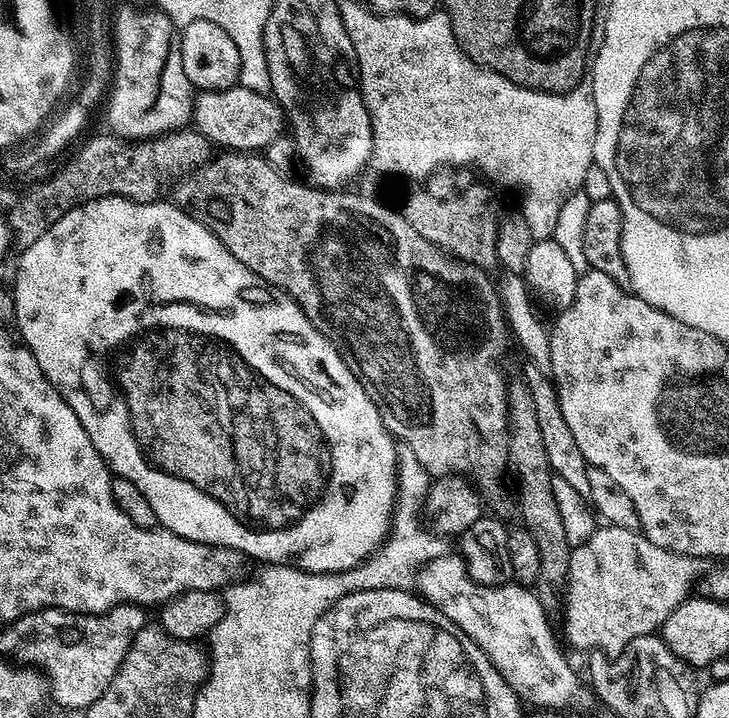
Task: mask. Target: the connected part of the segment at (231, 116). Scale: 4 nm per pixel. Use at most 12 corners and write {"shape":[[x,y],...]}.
{"shape":[[200,92],[191,123],[209,145],[263,150],[285,131],[271,95]]}

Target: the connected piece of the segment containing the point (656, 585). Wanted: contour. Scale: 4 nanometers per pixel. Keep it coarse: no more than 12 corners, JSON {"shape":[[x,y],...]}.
{"shape":[[597,527],[571,549],[564,636],[619,650],[689,599],[709,561]]}

